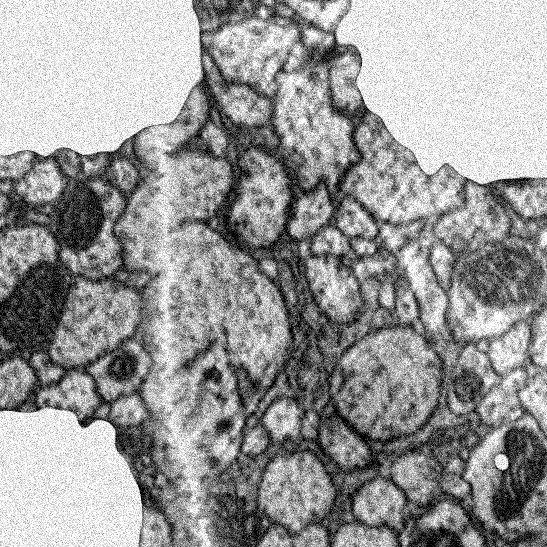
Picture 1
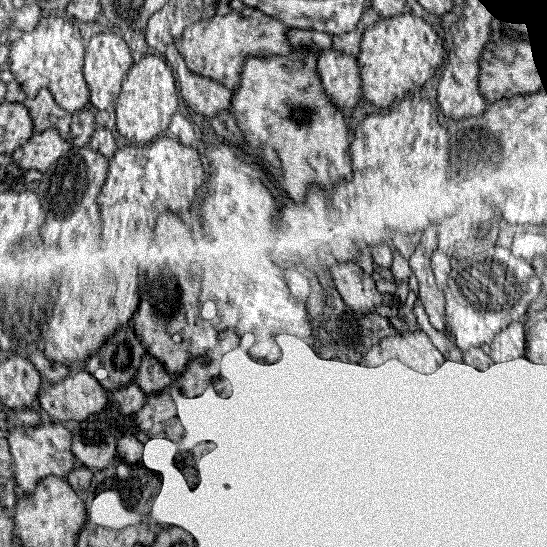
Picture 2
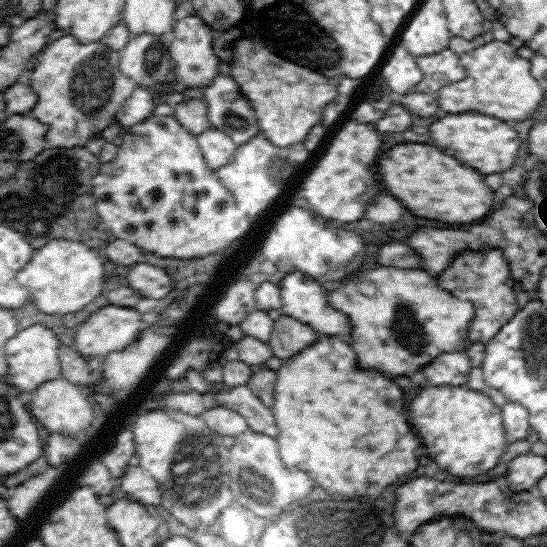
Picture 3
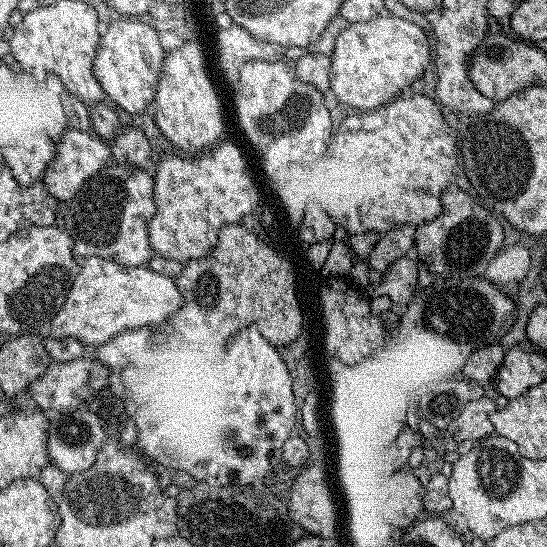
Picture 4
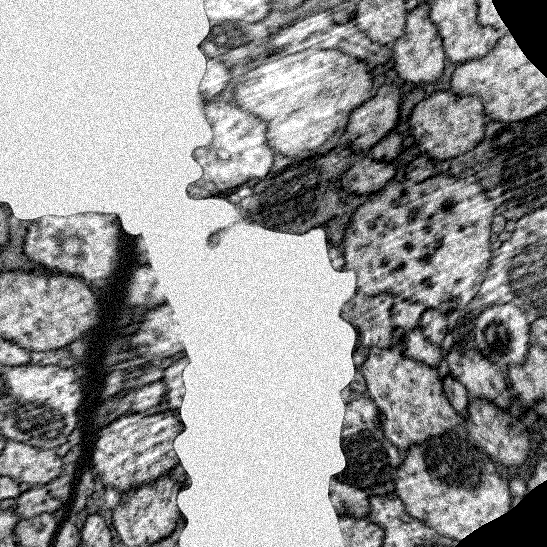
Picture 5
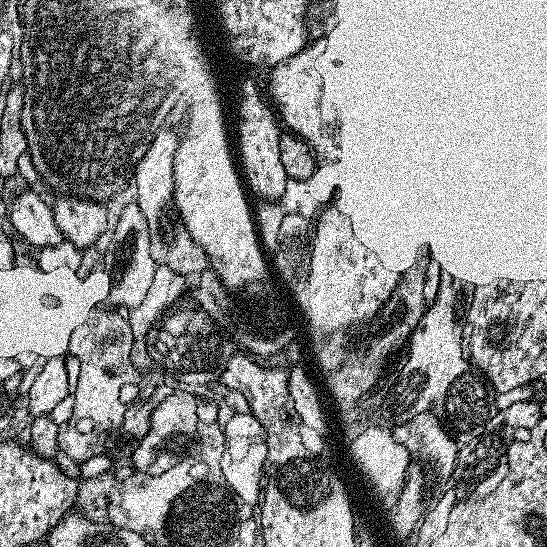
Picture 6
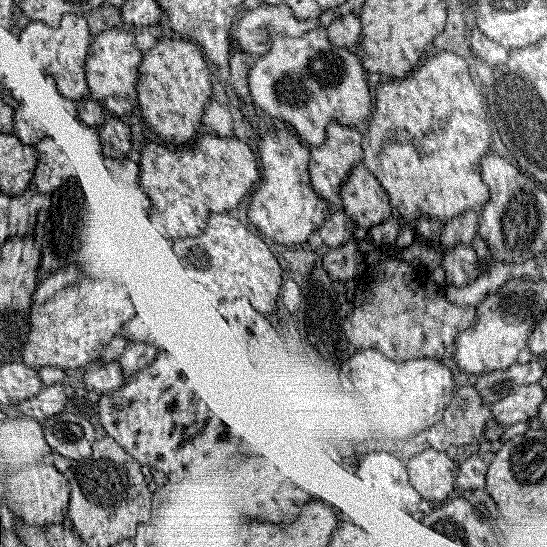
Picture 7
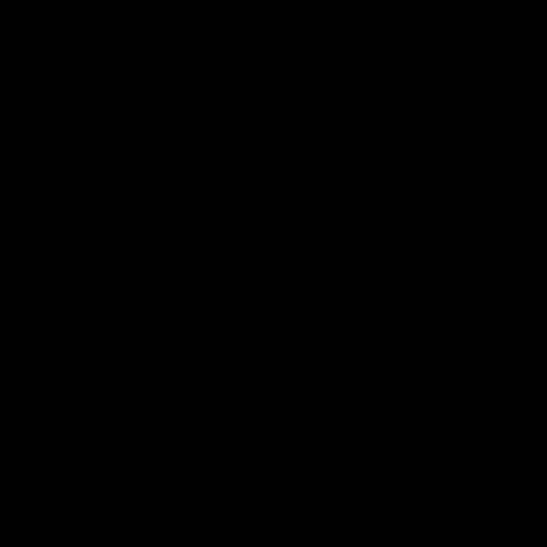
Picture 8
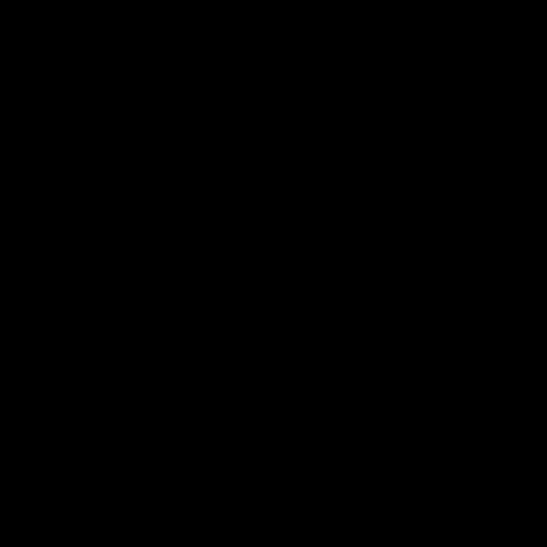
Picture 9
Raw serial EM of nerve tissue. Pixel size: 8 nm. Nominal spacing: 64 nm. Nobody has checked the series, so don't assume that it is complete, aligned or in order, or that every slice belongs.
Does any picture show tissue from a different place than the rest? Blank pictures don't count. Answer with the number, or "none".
6

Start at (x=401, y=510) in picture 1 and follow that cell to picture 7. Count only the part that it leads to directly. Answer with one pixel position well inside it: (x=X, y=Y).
(x=383, y=481)

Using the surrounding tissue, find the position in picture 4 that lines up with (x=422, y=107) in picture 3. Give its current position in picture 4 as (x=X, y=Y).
(x=110, y=126)

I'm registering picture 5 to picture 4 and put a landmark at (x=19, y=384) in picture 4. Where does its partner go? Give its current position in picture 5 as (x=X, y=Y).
(x=512, y=419)

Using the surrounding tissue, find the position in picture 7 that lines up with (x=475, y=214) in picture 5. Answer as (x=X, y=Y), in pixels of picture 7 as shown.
(x=176, y=465)

